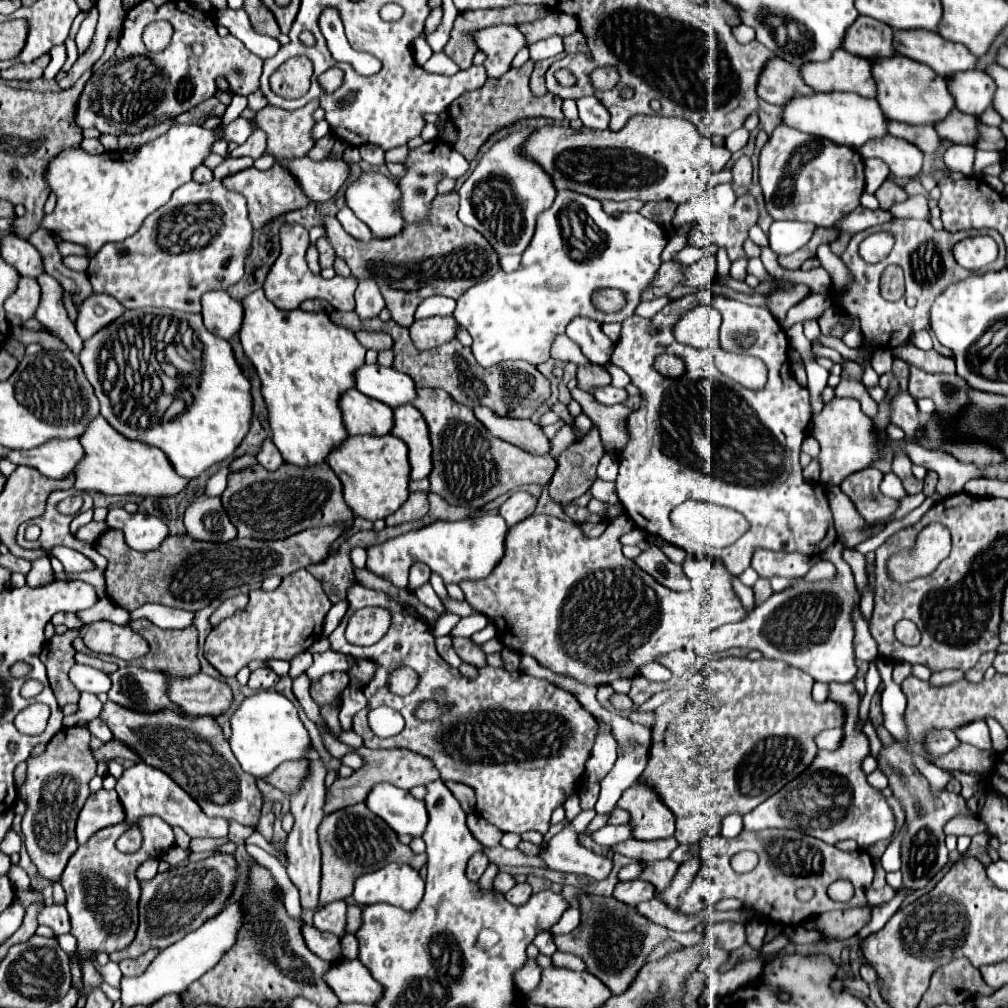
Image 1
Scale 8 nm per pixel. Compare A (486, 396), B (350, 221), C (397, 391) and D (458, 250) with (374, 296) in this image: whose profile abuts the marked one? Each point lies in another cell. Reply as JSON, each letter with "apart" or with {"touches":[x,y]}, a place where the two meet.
{"A":{"touches":[361,317]},"B":"apart","C":"apart","D":{"touches":[378,287]}}

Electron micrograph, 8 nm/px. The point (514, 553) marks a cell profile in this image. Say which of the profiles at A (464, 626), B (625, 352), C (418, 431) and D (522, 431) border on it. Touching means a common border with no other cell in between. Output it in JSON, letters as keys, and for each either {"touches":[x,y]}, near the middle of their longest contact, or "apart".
{"A":{"touches":[483,614]},"B":{"touches":[630,519]},"C":"apart","D":"apart"}

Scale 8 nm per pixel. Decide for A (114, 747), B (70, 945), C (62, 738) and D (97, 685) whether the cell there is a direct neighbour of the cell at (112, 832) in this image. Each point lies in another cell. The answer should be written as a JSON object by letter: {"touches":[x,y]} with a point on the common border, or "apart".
{"A":"apart","B":{"touches":[76,944]},"C":{"touches":[66,862]},"D":"apart"}

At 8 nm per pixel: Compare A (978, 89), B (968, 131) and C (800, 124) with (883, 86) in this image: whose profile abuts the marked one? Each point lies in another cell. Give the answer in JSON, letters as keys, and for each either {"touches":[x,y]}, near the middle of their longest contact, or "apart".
{"A":{"touches":[951,94]},"B":{"touches":[944,118]},"C":{"touches":[880,108]}}

